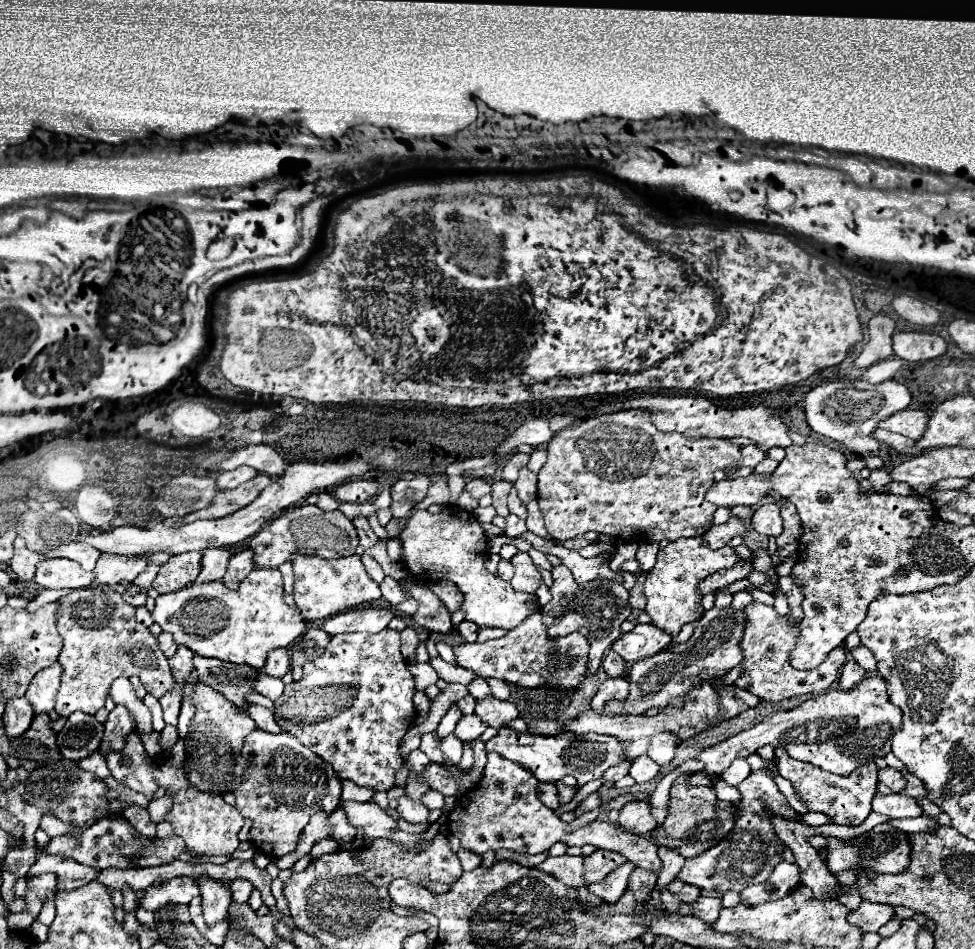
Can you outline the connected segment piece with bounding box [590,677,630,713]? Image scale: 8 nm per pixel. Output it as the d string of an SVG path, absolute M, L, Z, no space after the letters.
M618 677L618 679L606 679L598 693L594 695L590 707L594 713L604 713L604 705L612 699L626 699L630 693L630 685L628 685L628 679L626 677Z

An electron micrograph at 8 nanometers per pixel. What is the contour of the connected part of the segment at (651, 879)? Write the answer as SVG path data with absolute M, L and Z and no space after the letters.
M636 867L636 869L632 871L632 875L630 875L630 883L628 883L628 887L636 893L636 897L638 897L640 901L646 901L646 899L650 897L652 885L656 883L656 877L658 877L656 873Z

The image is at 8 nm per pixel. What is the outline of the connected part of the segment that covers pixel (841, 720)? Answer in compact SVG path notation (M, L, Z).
M876 675L876 677L866 677L862 683L856 685L856 689L850 689L850 691L834 689L834 691L822 693L810 701L804 701L800 707L794 707L790 711L774 713L772 717L766 717L760 725L754 725L752 729L746 729L714 747L702 749L696 759L700 759L706 765L706 771L720 775L722 771L726 771L730 767L730 763L734 759L744 759L744 757L756 753L756 749L760 749L764 745L772 745L772 747L784 747L794 759L808 761L830 773L850 775L858 765L868 763L874 757L884 757L890 751L892 737L900 729L900 725L902 725L902 711L900 711L900 707L892 705L892 701L888 701L886 681L880 675Z

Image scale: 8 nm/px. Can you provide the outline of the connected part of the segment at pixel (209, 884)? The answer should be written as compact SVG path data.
M202 879L200 881L200 897L202 897L204 919L208 925L216 925L226 919L228 907L232 903L232 897L230 897L230 891L226 885L212 881L212 879Z

